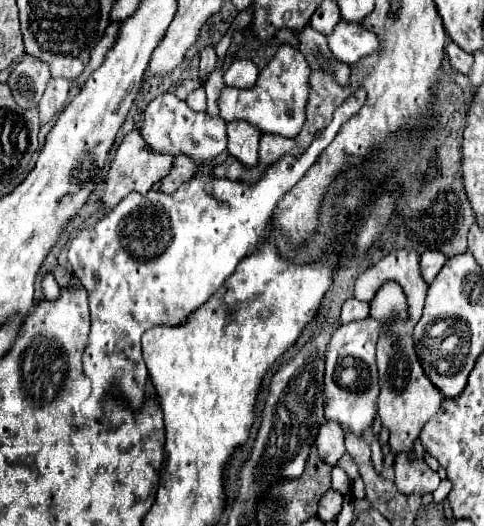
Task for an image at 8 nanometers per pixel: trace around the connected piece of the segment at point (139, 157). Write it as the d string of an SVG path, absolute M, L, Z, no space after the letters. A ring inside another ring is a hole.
M139 130L129 132L117 148L117 156L113 156L113 160L109 164L107 178L105 178L105 190L101 194L101 202L105 204L105 208L113 208L129 192L141 192L143 194L143 192L151 190L155 184L159 184L169 174L169 170L173 166L173 160L175 160L175 156L171 156L171 154L157 154L157 152L149 150L149 146L145 144Z

